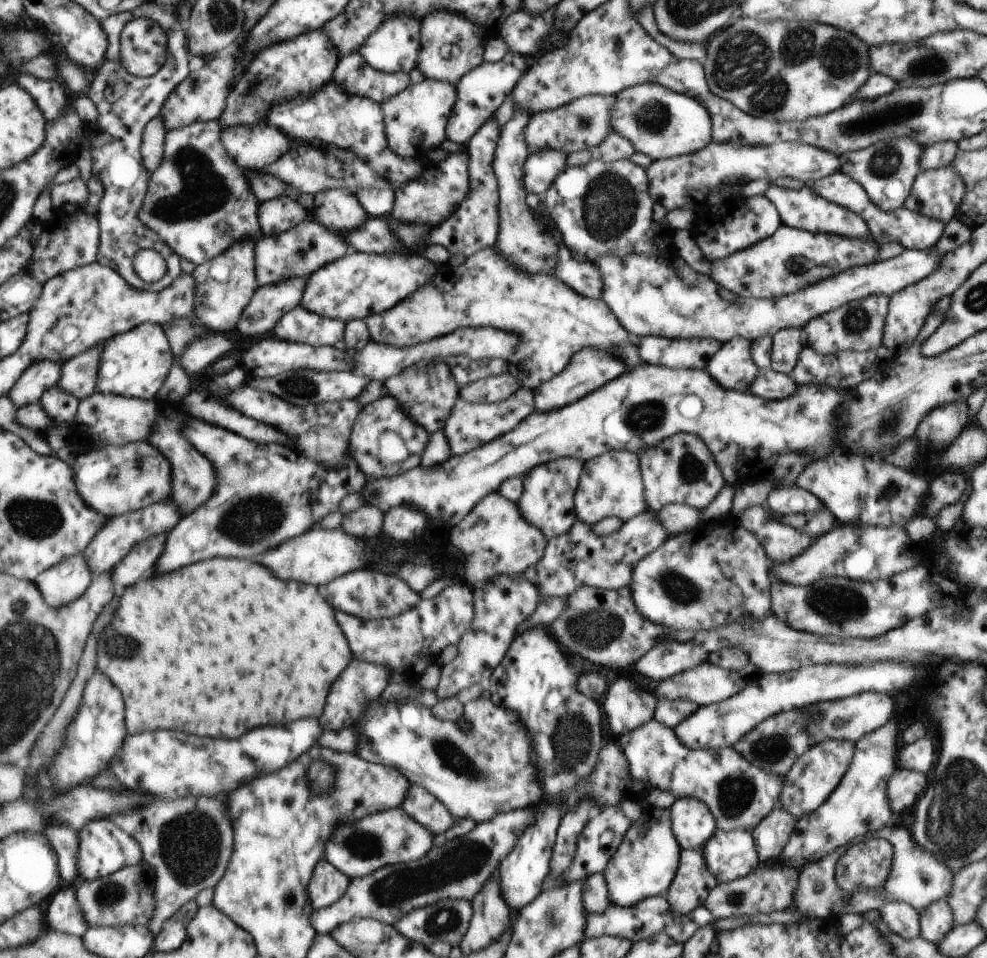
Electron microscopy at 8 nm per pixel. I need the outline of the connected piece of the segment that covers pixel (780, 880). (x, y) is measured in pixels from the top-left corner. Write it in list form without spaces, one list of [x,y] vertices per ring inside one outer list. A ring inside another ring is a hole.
[[[760,863],[749,875],[733,881],[721,882],[713,888],[712,894],[706,897],[704,907],[712,912],[716,919],[754,914],[782,912],[795,902],[800,872],[784,865],[771,867]]]

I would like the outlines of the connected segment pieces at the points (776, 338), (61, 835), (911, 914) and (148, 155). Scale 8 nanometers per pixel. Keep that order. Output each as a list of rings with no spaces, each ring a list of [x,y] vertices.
[[[789,328],[773,336],[772,370],[790,375],[797,366],[805,345],[804,330]]]
[[[52,824],[52,826],[48,826],[46,835],[49,840],[52,840],[58,853],[59,868],[63,879],[73,883],[80,881],[80,868],[78,868],[80,832],[70,826],[64,826],[64,824]]]
[[[888,902],[880,906],[880,919],[902,938],[920,938],[920,914],[915,908],[903,902]]]
[[[160,113],[146,126],[145,143],[143,144],[143,155],[146,166],[153,172],[158,172],[164,155],[166,154],[167,130],[164,116]]]

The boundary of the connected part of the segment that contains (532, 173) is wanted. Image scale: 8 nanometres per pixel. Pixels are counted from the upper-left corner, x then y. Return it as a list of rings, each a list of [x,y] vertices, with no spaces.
[[[540,150],[529,154],[525,162],[525,190],[537,195],[544,194],[555,178],[566,171],[568,154],[562,150]]]

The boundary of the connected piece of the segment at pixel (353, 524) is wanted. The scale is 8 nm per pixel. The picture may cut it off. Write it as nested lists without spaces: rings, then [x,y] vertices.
[[[364,504],[358,510],[344,515],[341,526],[354,538],[377,540],[382,532],[382,520],[385,520],[381,508]]]

